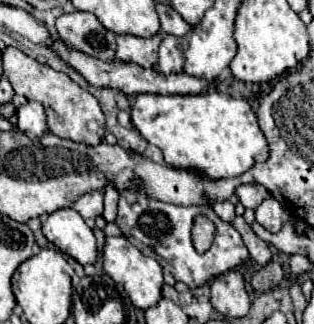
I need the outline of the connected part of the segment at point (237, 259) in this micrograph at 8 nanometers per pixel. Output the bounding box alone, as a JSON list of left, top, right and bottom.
[116,190,250,290]

